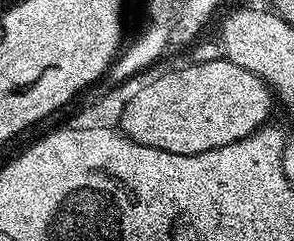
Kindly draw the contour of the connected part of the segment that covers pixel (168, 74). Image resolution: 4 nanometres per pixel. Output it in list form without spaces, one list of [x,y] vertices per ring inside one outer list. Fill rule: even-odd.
[[[217,57],[203,63],[187,62],[187,67],[178,67],[175,71],[163,70],[151,86],[146,86],[123,111],[120,130],[132,141],[148,145],[152,149],[164,149],[164,153],[195,155],[208,149],[220,149],[237,139],[248,137],[259,127],[267,126],[270,115],[272,92],[266,82],[256,73],[248,73],[230,59]]]

